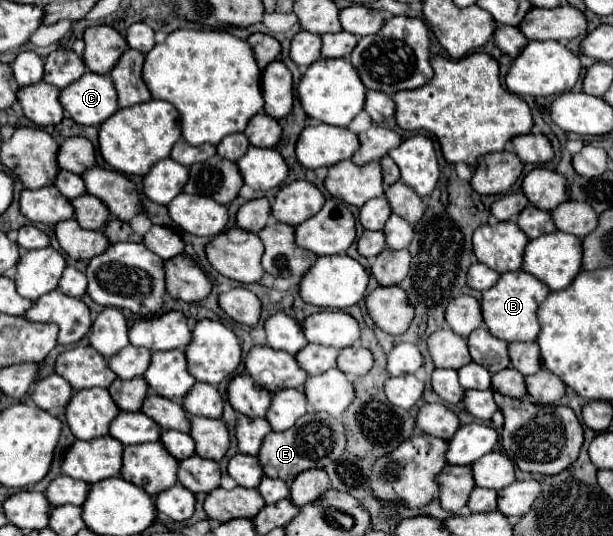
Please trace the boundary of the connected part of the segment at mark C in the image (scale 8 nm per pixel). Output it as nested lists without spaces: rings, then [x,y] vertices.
[[[85,72],[79,80],[63,88],[59,102],[65,112],[83,126],[99,126],[119,110],[111,78],[95,72]]]

